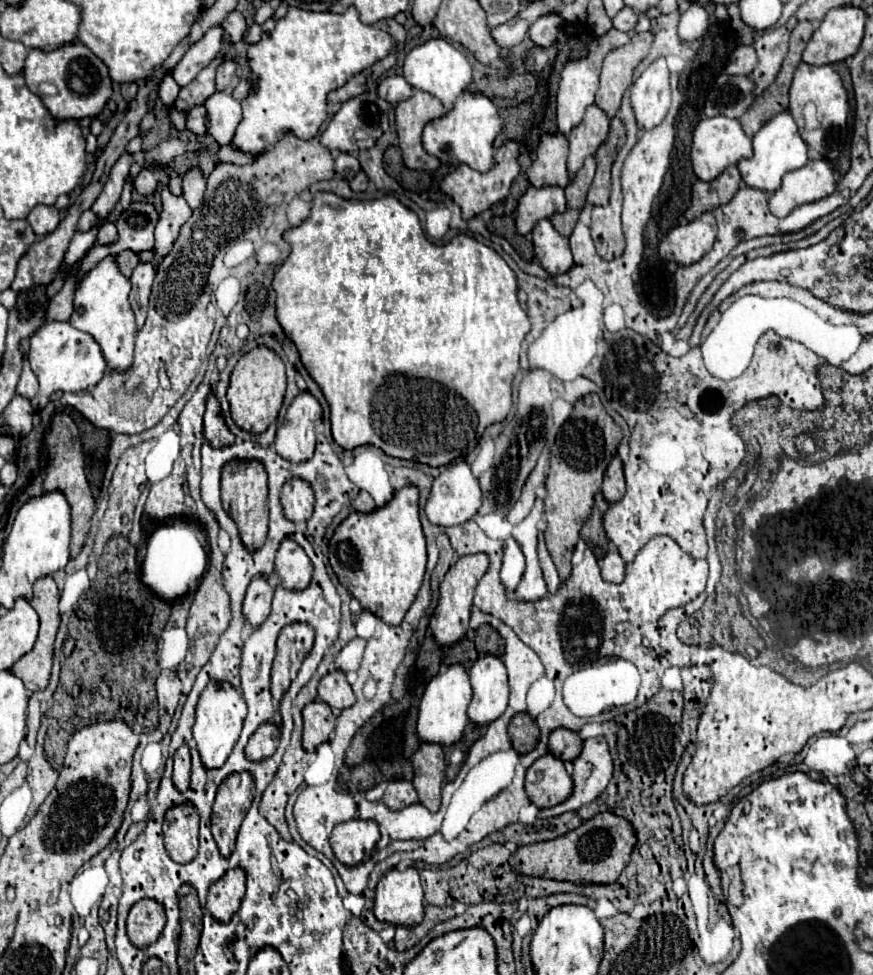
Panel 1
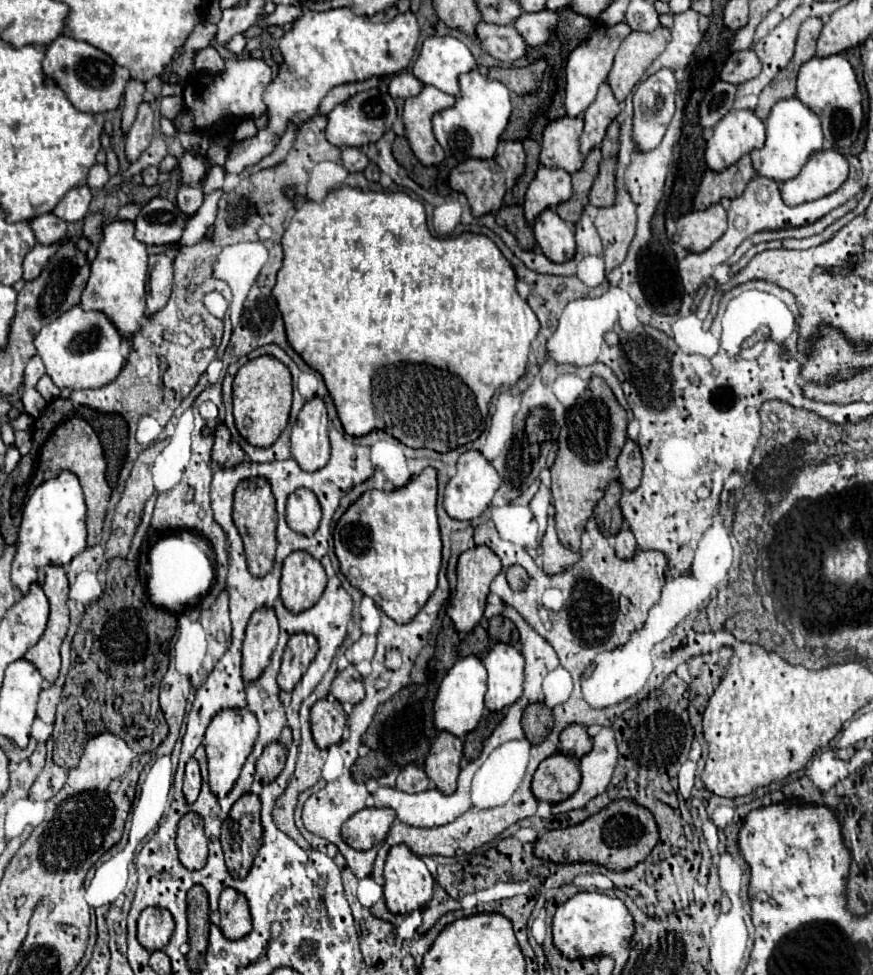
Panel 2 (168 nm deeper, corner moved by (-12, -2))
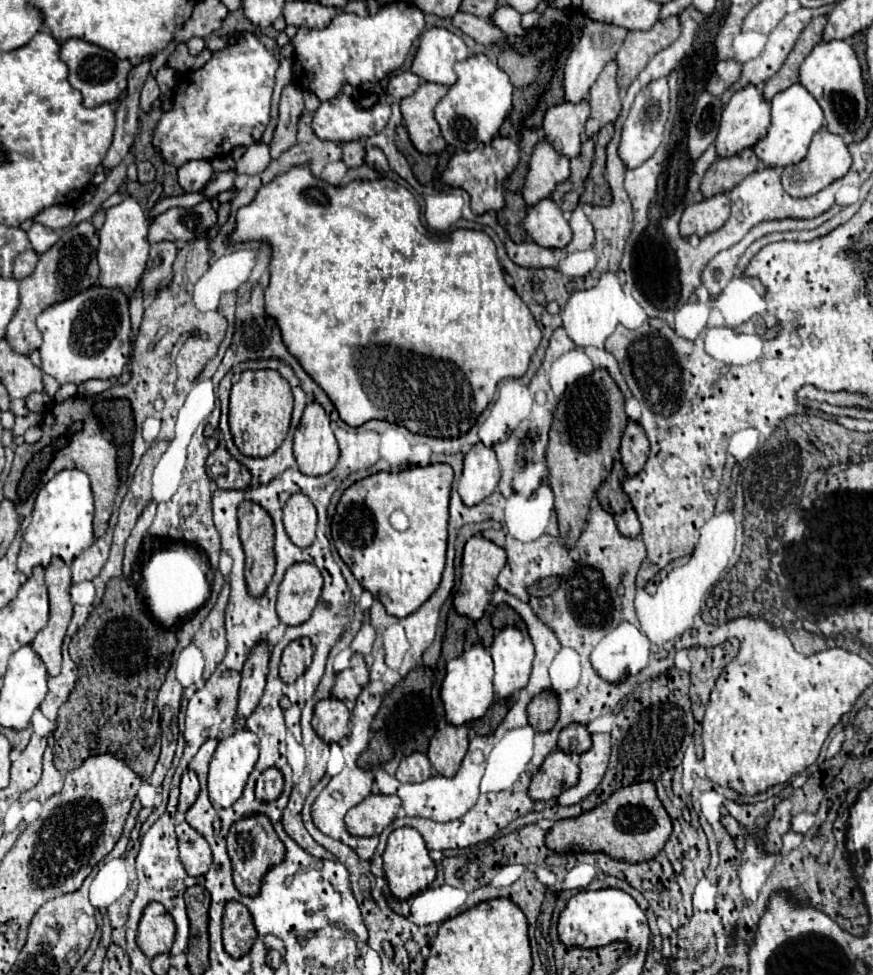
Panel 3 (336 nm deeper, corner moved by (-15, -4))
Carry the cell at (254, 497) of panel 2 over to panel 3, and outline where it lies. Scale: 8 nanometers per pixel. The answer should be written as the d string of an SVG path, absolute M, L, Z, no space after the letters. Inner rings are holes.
M244 500L238 506L238 524L240 524L240 540L246 552L246 584L248 590L252 592L252 596L262 596L266 586L270 584L272 576L274 576L274 522L270 518L270 514L252 500Z

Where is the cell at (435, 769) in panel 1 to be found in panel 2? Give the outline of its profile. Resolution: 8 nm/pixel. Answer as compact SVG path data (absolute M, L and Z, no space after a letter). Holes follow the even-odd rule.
M439 732L437 740L433 742L425 758L425 772L441 792L445 794L455 792L457 776L461 770L461 758L463 742L449 732Z

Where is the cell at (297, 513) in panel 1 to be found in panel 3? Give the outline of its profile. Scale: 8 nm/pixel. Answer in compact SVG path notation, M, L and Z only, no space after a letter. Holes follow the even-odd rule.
M292 494L284 506L284 528L290 540L300 548L312 544L316 538L316 522L318 514L312 500L304 494Z

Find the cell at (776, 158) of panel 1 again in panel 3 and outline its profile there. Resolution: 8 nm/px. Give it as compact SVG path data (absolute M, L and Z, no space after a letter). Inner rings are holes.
M792 84L784 92L778 92L772 98L772 124L764 140L754 146L756 156L770 168L786 168L790 164L798 164L804 160L812 136L824 126L824 114L818 102L810 96L810 92L802 84Z

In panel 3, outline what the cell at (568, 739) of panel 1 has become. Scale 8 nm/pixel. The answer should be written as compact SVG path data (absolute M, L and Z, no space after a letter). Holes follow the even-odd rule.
M570 724L560 732L558 738L558 748L566 754L584 754L592 746L590 732L582 724Z

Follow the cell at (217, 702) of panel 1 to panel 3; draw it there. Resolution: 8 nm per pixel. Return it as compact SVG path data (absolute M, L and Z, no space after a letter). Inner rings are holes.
M236 728L234 734L218 740L218 746L214 750L212 762L210 762L210 774L208 774L208 792L214 808L230 808L244 790L244 784L258 760L258 736L246 728Z

